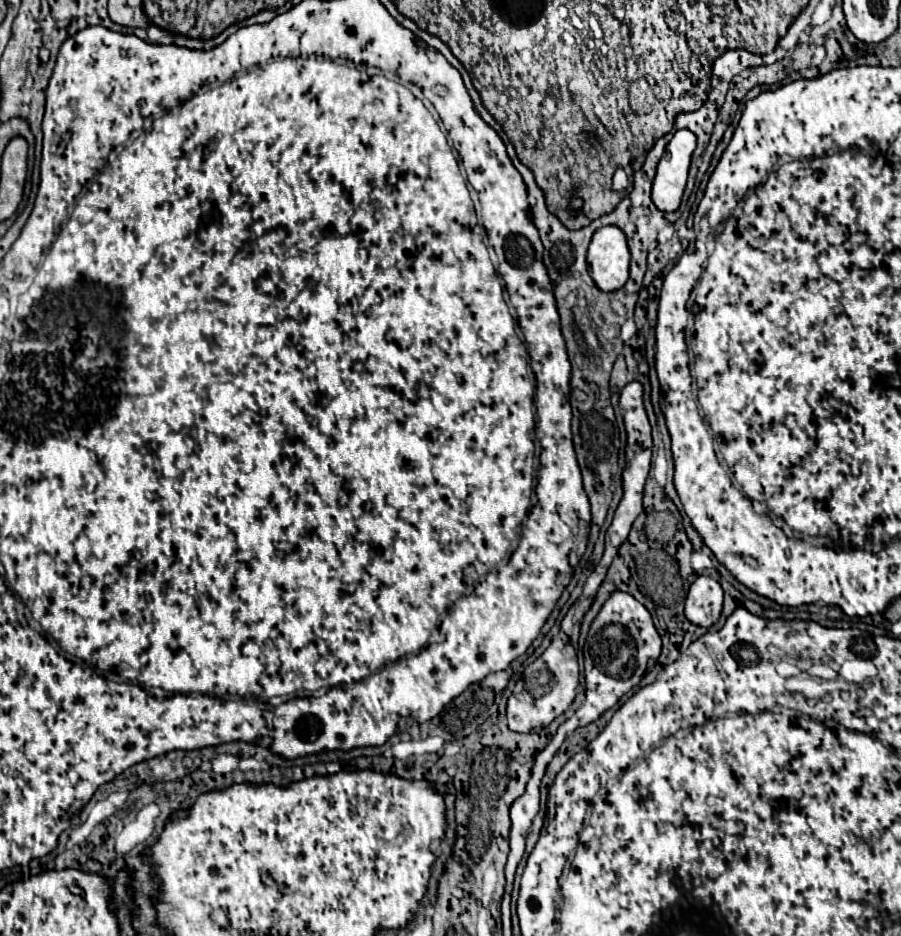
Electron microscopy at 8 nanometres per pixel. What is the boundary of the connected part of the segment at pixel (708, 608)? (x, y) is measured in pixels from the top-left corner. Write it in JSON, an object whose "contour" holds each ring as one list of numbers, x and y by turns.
{"contour":[[698,576,692,586,696,594,696,620,700,620,700,626,708,628,722,612,722,586,710,576]]}

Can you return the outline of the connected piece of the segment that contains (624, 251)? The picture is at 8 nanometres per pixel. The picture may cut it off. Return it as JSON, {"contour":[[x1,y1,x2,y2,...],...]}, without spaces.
{"contour":[[602,226,594,232,588,248,588,268,596,286,614,292,628,282,630,252,618,226]]}

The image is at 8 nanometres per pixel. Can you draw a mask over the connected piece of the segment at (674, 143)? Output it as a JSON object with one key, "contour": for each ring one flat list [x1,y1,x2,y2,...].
{"contour":[[688,128,678,130,670,140,670,144,666,146,652,188,652,202,658,206,658,210,664,212,678,210,686,188,686,178,694,148,696,148,696,136]]}

